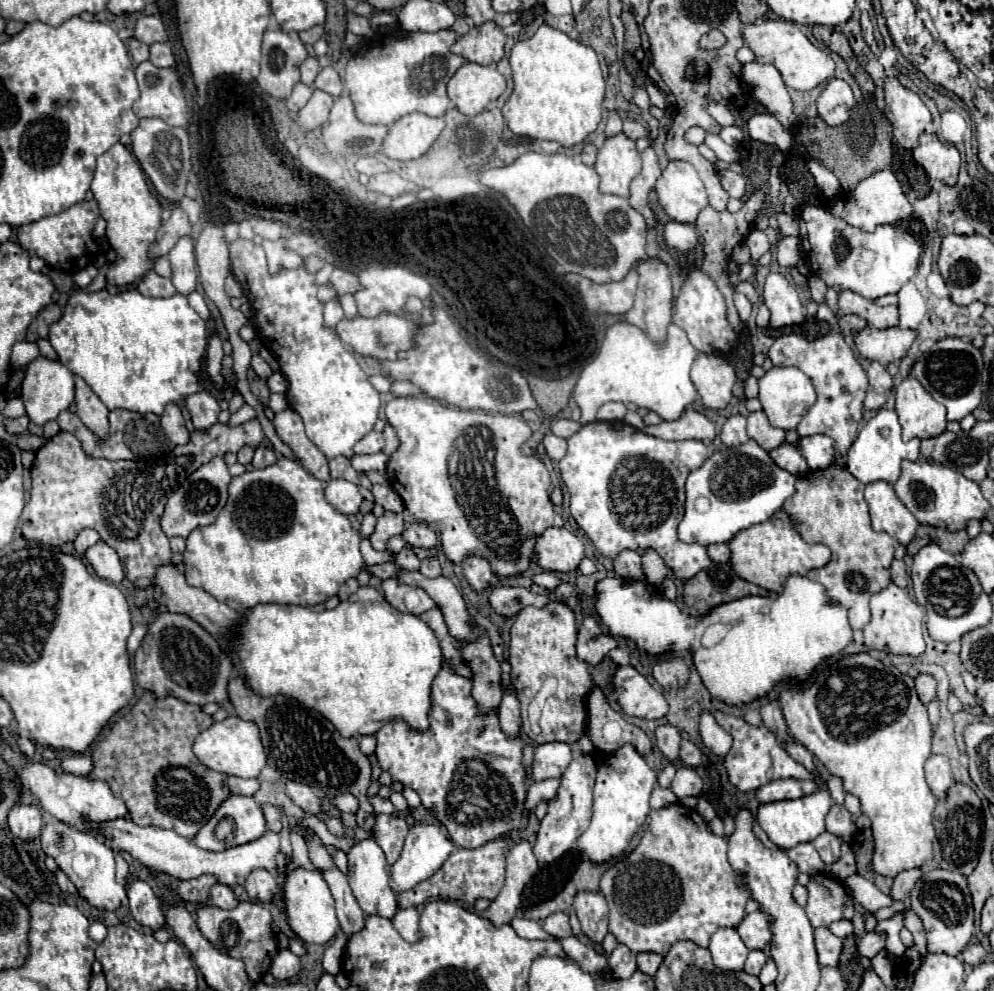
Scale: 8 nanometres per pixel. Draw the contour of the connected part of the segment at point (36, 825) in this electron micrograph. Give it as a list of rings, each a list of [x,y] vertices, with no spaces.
[[[18,804],[8,814],[8,828],[20,840],[34,840],[42,830],[42,814],[36,806]]]

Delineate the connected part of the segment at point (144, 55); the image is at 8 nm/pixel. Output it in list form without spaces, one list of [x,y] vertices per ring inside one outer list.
[[[130,38],[130,42],[128,42],[128,50],[130,50],[130,54],[132,54],[132,58],[134,58],[136,64],[148,60],[148,56],[150,56],[148,46],[146,46],[146,44],[140,44],[140,40],[136,40],[136,38]]]

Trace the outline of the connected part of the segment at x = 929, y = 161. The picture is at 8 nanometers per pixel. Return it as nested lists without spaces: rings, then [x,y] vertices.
[[[922,134],[920,144],[912,154],[928,178],[942,180],[948,186],[956,184],[960,154],[952,144],[942,144],[936,134]]]

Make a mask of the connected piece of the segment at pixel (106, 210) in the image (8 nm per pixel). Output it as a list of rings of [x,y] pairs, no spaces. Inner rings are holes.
[[[120,142],[108,148],[108,152],[98,156],[94,180],[92,180],[94,198],[100,204],[100,214],[108,222],[106,238],[116,250],[116,262],[108,268],[106,280],[114,286],[126,286],[134,280],[140,280],[148,270],[154,268],[154,260],[148,258],[148,246],[152,244],[160,228],[160,200],[150,190],[144,172],[132,152]]]

